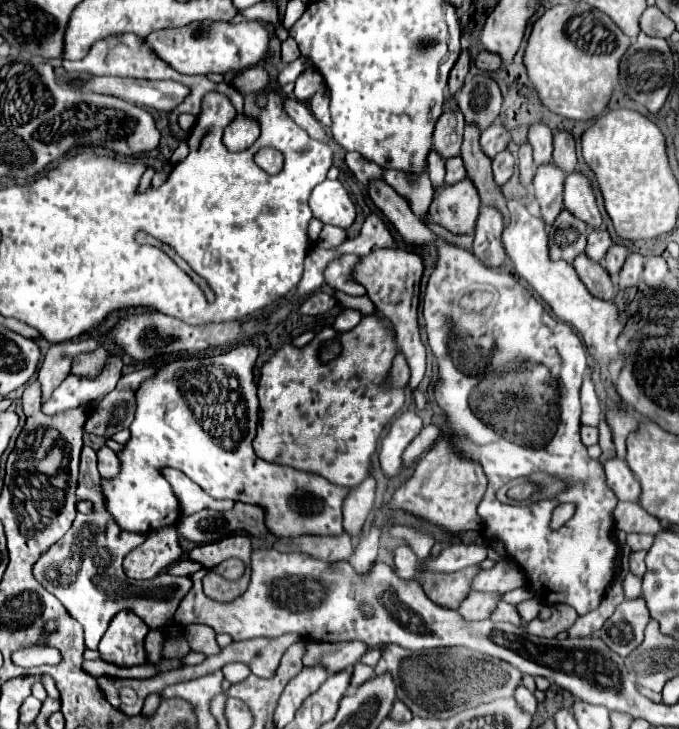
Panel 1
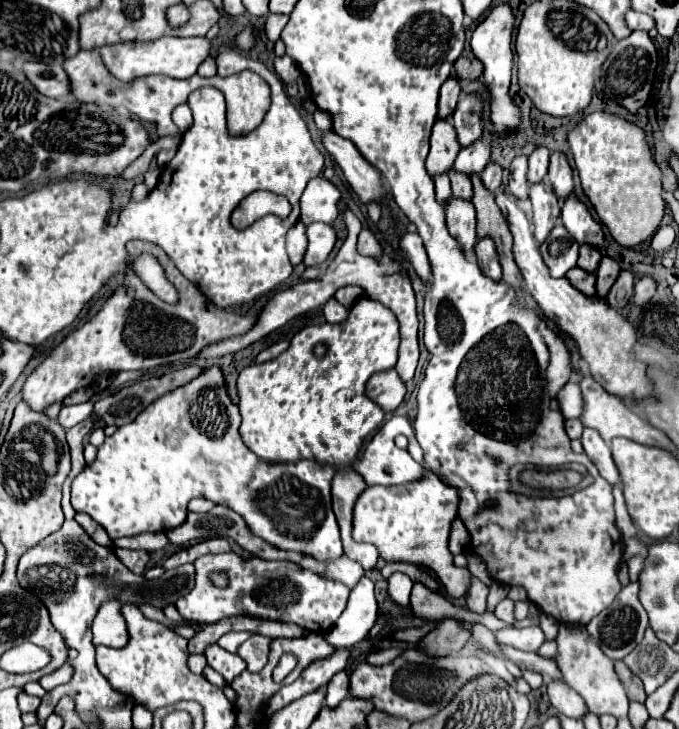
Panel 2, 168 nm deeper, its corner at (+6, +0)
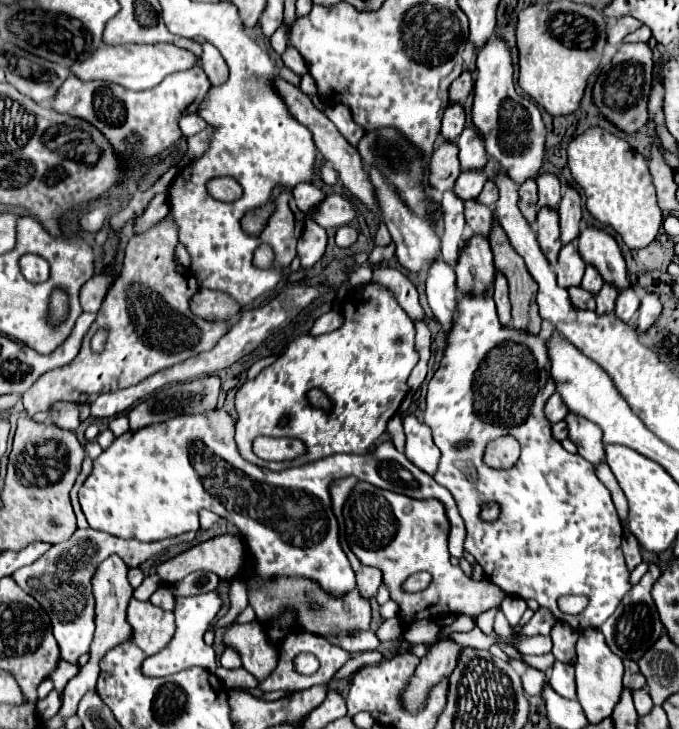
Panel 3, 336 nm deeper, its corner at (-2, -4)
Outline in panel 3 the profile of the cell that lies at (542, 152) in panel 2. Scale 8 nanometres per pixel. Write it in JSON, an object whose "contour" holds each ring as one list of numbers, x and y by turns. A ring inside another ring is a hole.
{"contour":[[540,172,536,178,538,184,538,206,558,206,562,198,562,186,556,174]]}

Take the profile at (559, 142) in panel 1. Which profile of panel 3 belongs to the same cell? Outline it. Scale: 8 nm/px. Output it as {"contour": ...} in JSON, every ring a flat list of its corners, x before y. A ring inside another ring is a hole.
{"contour":[[566,186,564,196,558,204,558,214,560,214,560,228,562,228,562,242,568,244,572,240,578,238,580,232,580,218,582,218,582,210,580,210,580,196,574,190,574,186]]}

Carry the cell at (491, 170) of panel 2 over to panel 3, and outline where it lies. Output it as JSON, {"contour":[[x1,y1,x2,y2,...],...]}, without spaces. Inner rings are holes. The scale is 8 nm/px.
{"contour":[[488,180,488,182,484,184,484,188,482,188,480,196,478,196,478,202,486,204,488,208,494,208,494,204,498,202,498,186,496,186,494,180]]}

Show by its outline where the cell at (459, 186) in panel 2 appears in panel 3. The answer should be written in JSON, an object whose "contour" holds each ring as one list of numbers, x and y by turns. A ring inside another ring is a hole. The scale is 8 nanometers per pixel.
{"contour":[[474,198,464,202,464,206,466,206,466,224,472,228,472,232,488,236,492,224,492,210]]}

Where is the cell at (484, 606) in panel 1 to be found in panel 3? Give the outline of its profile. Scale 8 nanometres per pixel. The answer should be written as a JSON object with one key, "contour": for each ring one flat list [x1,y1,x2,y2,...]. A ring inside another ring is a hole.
{"contour":[[450,638,438,640,428,648,428,654,420,660,414,678,410,680,408,688,402,694,402,702,406,710,416,712,422,708,428,690,434,684,438,684,444,676,450,676,452,670,456,668,460,650,464,650,464,646]]}

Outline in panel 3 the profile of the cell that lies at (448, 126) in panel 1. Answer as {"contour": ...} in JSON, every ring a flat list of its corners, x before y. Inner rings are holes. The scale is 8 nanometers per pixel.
{"contour":[[444,140,438,150,432,154,432,162,430,162,430,184,438,190,438,192,446,192,450,188,454,188,456,178,460,176,460,160,458,160,458,150,454,142]]}

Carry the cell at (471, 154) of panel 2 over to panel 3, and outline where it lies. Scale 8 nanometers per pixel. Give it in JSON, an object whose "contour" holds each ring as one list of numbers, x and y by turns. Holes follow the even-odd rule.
{"contour":[[480,168,480,170,464,170,458,180,456,180,456,194,460,194,462,200,470,200,470,198,476,198,484,186,484,182,488,180,488,174,486,174,486,168]]}

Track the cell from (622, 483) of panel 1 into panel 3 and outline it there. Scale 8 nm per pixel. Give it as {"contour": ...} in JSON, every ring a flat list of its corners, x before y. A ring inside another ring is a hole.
{"contour":[[568,414,566,422,568,422,568,438,578,446,578,454,582,454,594,464,602,464,606,456,600,426,584,418,576,418,576,414]]}

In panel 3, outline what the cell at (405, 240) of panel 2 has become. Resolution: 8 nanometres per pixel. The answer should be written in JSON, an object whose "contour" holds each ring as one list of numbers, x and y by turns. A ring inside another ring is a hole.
{"contour":[[440,258,428,266,426,296,436,320,446,332,452,324,452,314,456,312,456,274,454,268]]}

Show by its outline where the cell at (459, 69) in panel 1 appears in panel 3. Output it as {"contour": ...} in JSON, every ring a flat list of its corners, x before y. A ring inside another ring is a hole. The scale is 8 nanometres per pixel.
{"contour":[[452,102,446,110,444,110,444,118,442,118,442,136,446,140,454,140,456,136,460,136,460,130,464,128,464,104,462,102]]}

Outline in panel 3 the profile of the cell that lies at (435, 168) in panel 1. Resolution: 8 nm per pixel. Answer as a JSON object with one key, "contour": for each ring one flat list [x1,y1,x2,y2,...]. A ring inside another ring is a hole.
{"contour":[[448,190,442,194,442,210,444,210,444,230,442,230,442,260,450,266,456,264,460,242,464,240,466,222,464,222,464,202]]}

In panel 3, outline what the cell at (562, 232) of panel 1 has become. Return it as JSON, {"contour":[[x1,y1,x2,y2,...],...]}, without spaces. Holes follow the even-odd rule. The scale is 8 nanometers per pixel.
{"contour":[[574,242,566,244,560,254,558,254,558,262,554,266,554,272,558,276,558,284,562,288,570,288,570,286,578,286,582,276,584,276,584,268,586,262,582,260,578,248]]}

